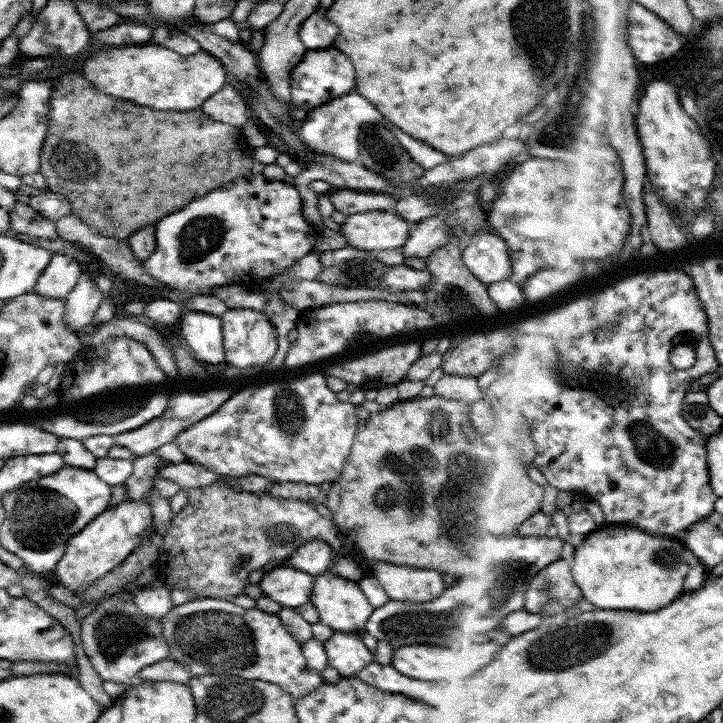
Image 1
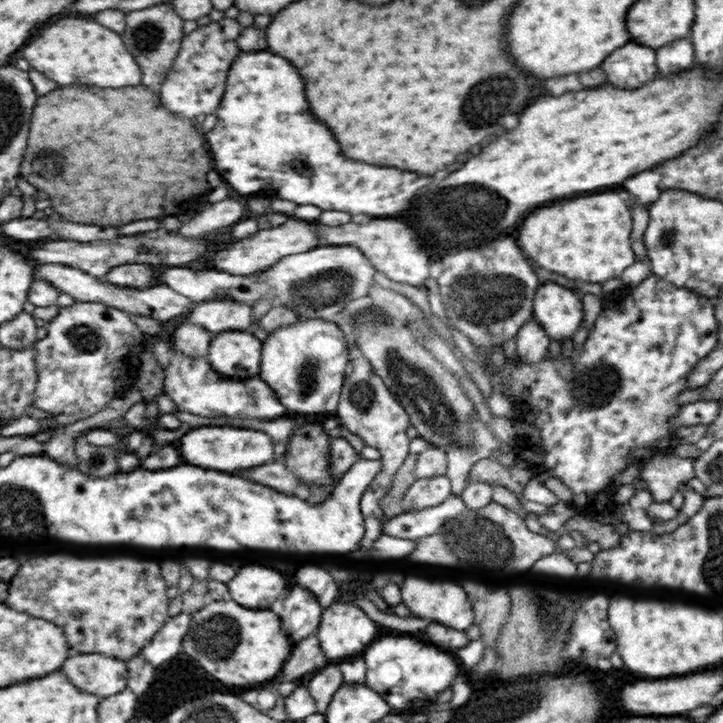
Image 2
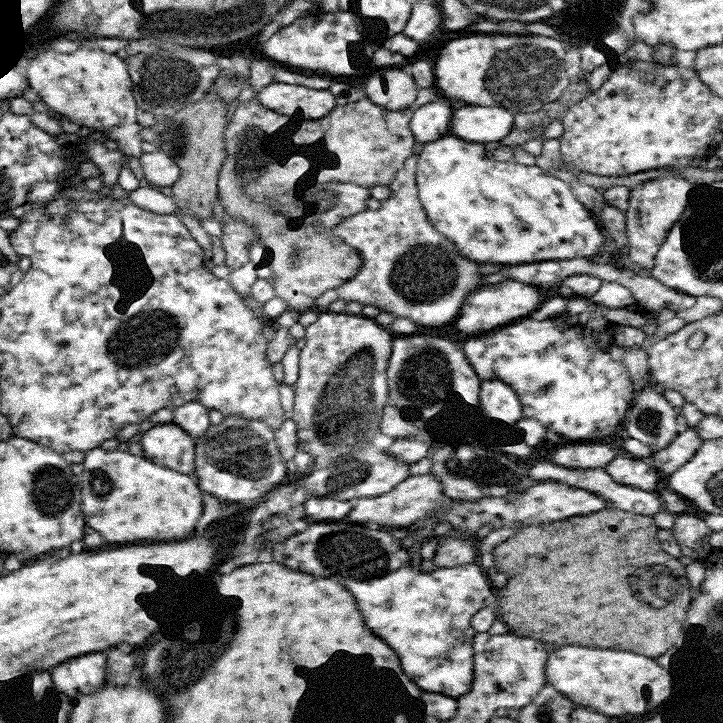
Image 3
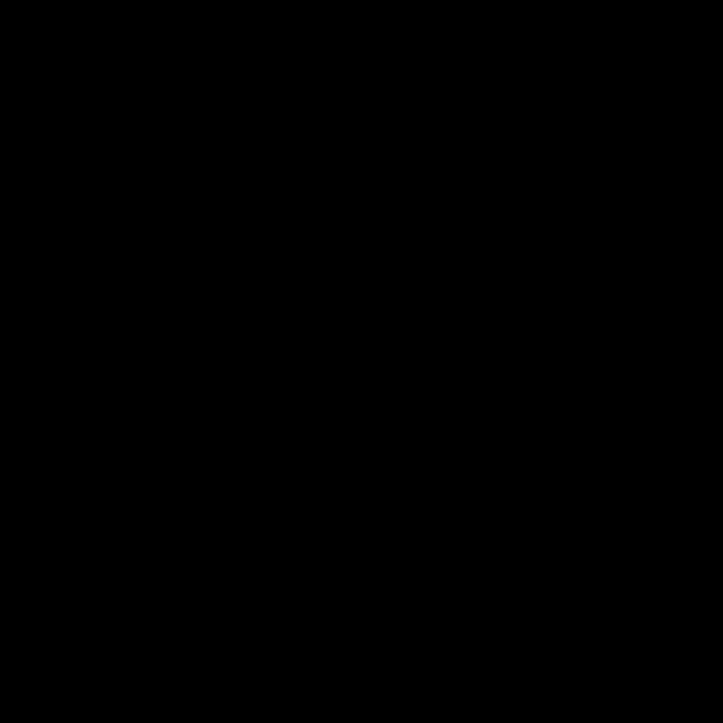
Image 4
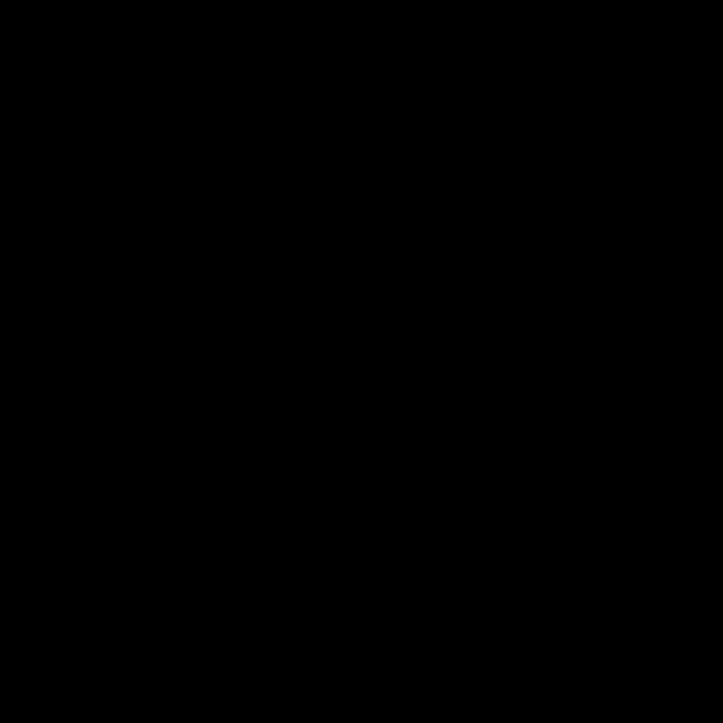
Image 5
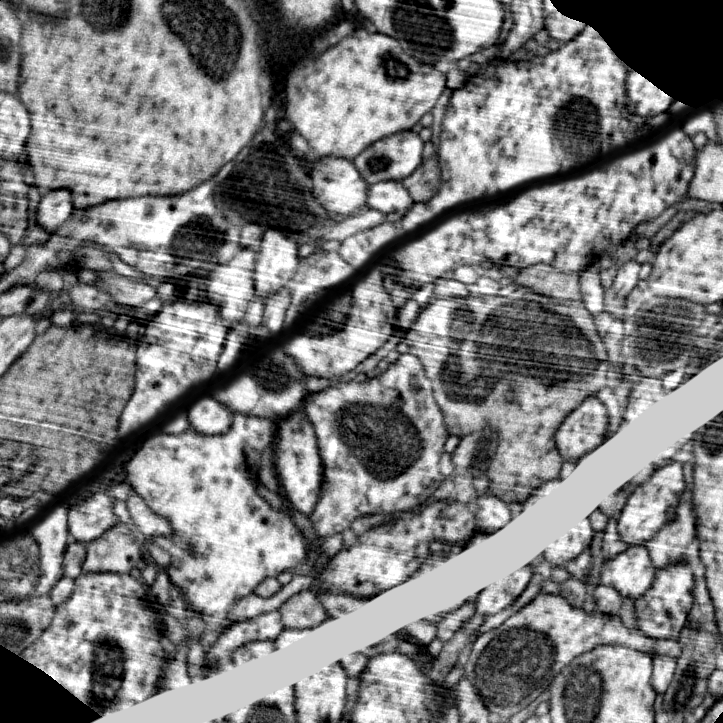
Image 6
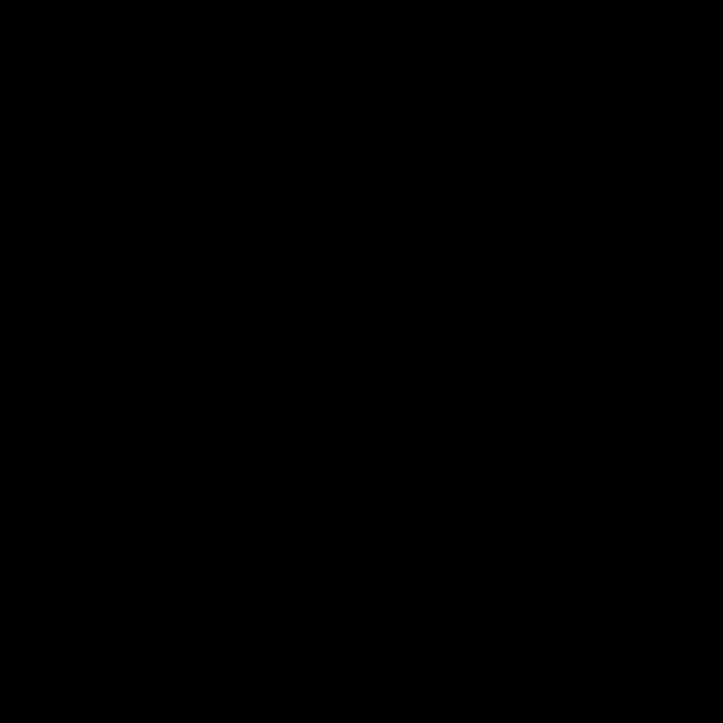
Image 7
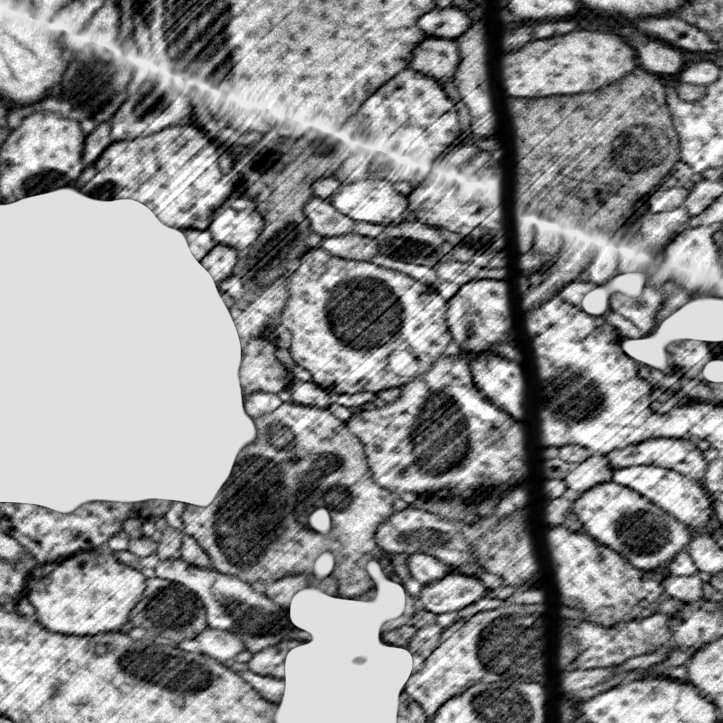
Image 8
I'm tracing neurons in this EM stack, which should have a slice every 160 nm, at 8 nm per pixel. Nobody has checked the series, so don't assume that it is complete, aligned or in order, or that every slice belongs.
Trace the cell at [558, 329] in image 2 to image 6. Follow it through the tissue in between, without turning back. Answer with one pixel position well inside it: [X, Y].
[396, 157]

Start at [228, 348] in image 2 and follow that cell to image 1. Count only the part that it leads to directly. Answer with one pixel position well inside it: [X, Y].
[205, 335]

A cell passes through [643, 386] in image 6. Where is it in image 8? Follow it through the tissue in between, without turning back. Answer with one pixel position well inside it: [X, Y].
[221, 645]

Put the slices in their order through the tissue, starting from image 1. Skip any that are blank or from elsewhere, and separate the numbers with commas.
1, 8, 6, 3, 2

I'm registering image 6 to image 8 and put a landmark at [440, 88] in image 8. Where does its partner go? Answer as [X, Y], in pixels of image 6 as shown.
[111, 233]

